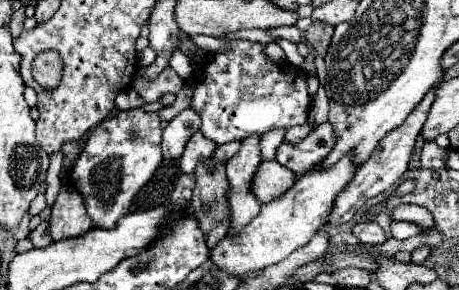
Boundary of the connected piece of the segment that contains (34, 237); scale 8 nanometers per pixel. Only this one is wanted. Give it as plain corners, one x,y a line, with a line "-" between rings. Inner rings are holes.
47,205
45,209
41,211
41,215
39,215
41,223
39,223
37,229
29,235
35,247
47,247
47,245
53,243
53,239
51,239
51,235
49,235
49,217
51,217
51,210
52,208

